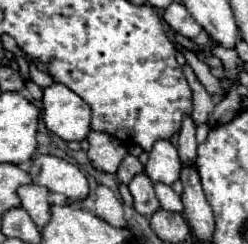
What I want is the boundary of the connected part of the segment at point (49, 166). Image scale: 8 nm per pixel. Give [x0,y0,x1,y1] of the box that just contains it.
[30,156,90,200]

